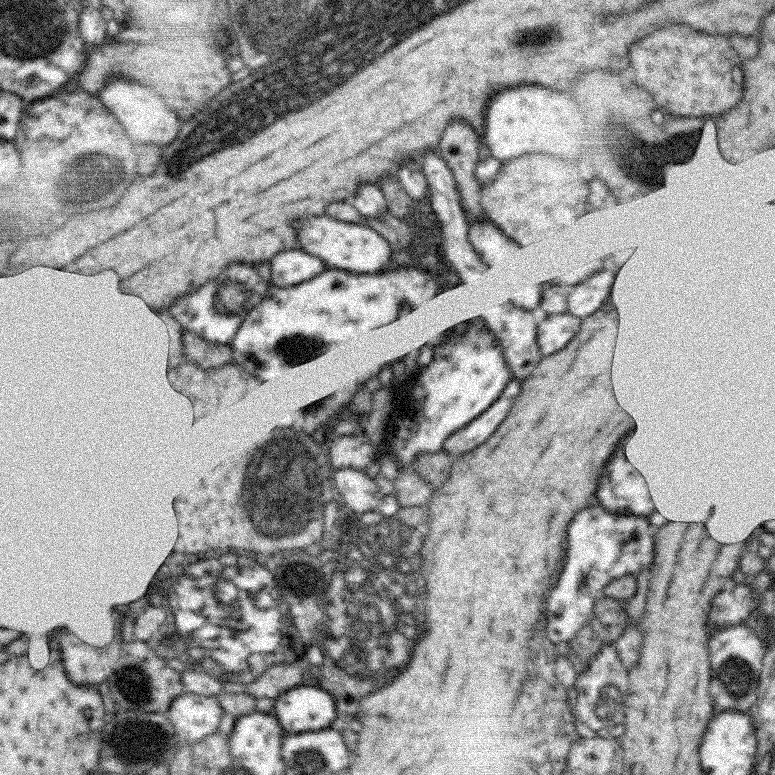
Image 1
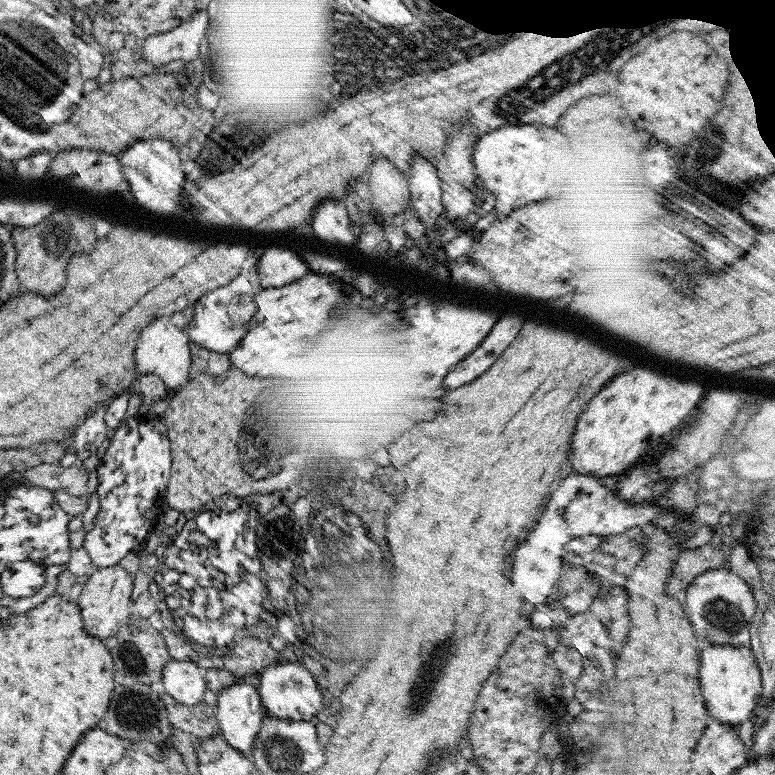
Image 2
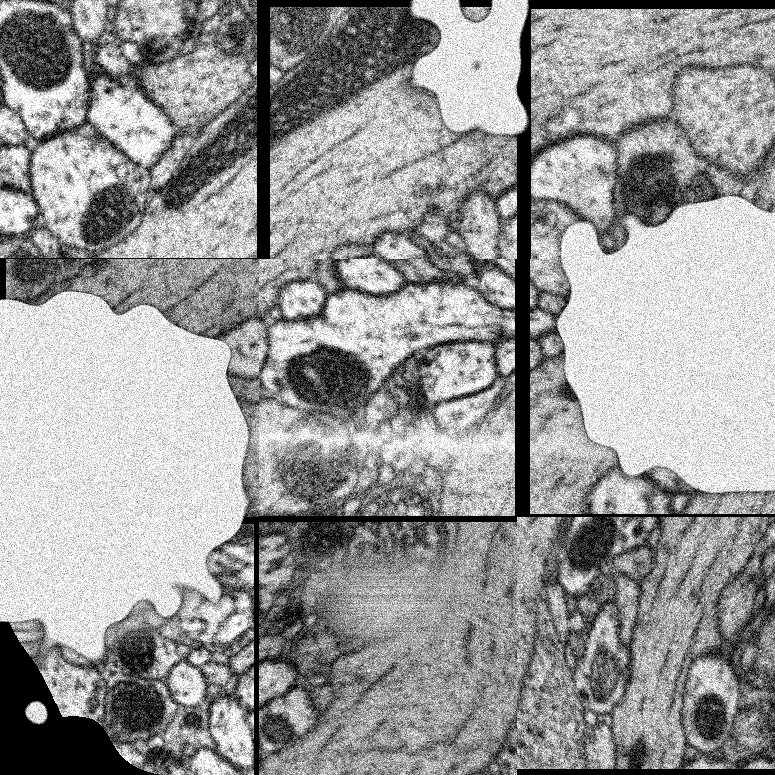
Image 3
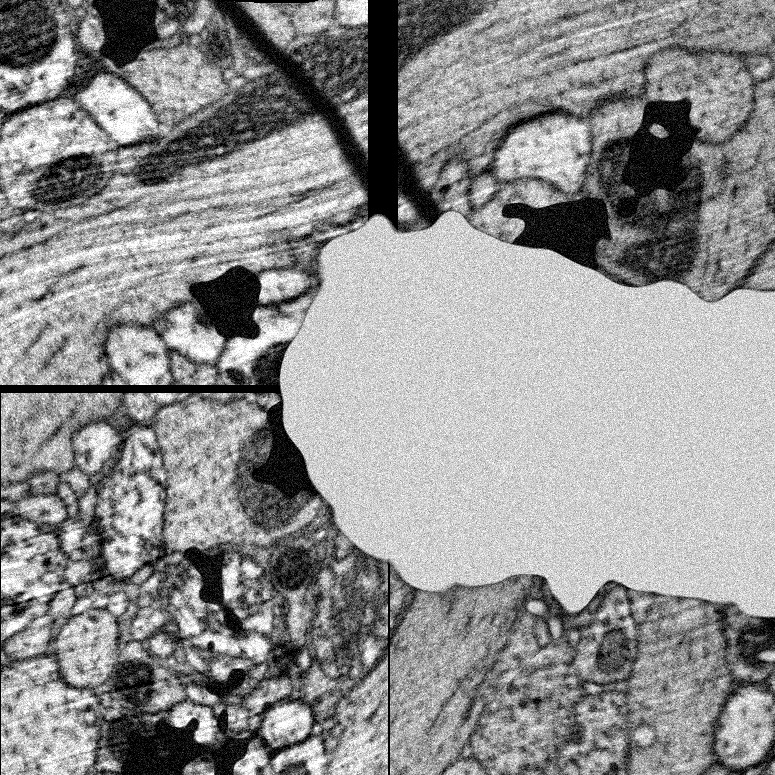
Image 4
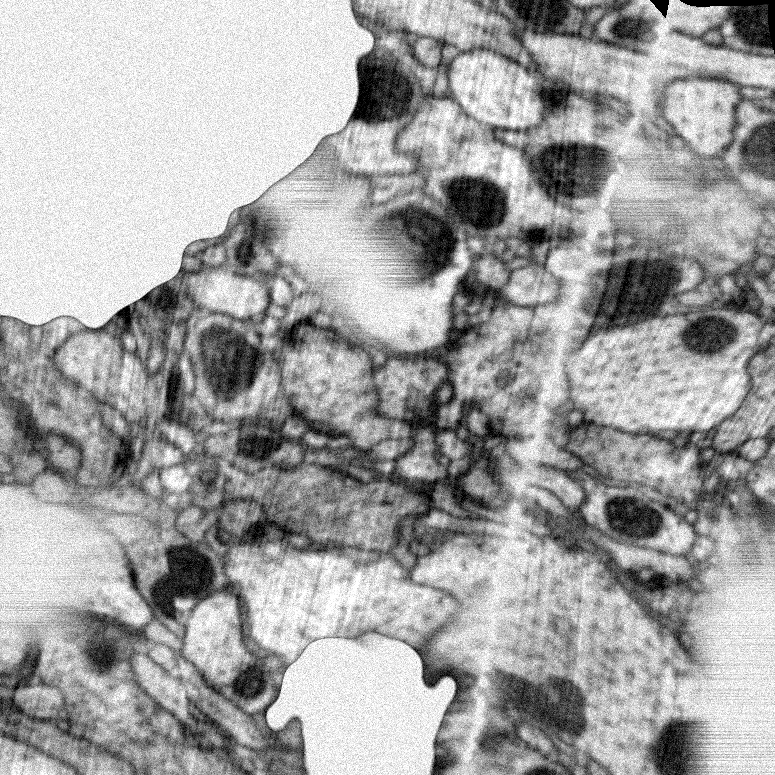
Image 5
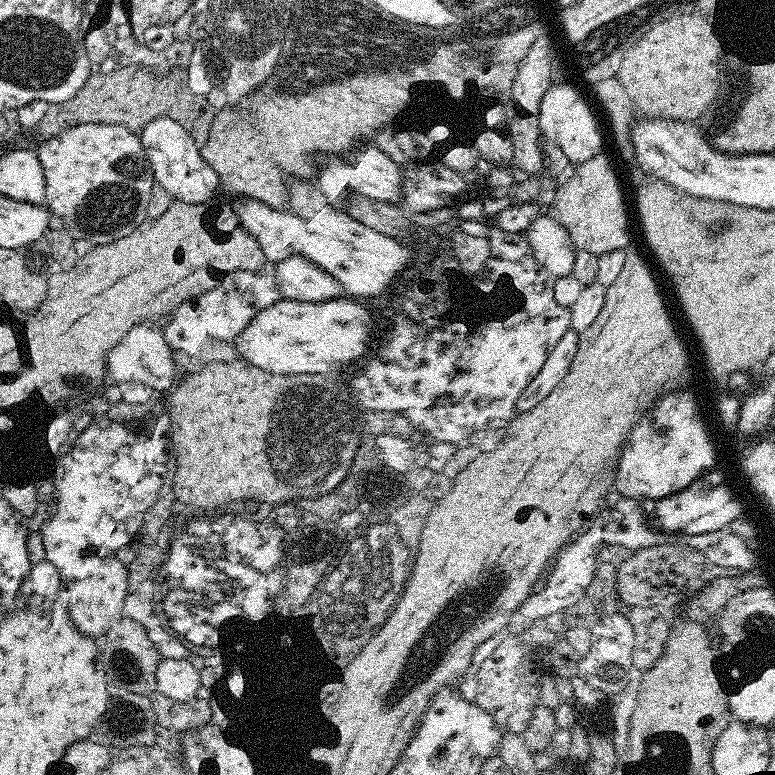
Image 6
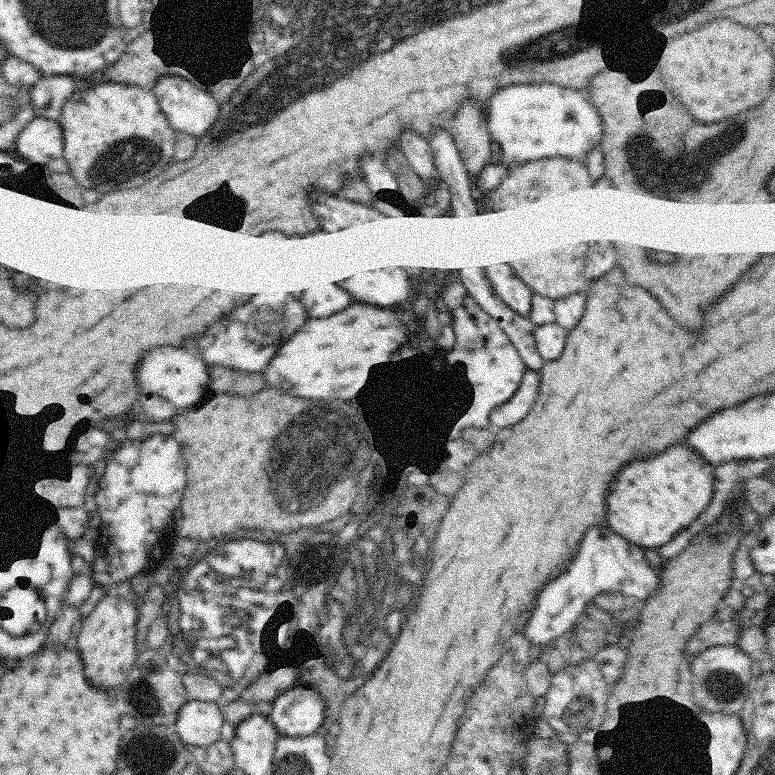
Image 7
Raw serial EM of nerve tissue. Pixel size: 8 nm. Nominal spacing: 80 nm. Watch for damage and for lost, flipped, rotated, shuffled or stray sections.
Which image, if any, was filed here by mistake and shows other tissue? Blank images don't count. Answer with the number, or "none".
5

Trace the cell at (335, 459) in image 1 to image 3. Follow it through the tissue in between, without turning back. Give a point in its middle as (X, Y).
(382, 405)

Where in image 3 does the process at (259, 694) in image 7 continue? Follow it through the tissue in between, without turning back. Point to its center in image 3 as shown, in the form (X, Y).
(264, 647)

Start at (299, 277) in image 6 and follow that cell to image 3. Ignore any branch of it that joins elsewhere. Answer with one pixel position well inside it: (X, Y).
(297, 301)

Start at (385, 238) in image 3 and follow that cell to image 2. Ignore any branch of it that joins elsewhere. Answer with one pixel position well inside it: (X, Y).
(330, 224)

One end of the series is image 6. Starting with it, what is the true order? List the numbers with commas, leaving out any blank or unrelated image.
6, 2, 7, 1, 4, 3

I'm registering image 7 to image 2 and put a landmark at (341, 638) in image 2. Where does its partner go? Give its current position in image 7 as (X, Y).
(353, 653)

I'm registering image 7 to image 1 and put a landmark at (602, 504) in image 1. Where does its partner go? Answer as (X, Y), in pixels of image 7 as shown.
(613, 525)

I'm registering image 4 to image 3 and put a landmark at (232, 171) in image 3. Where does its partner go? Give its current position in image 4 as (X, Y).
(210, 163)

